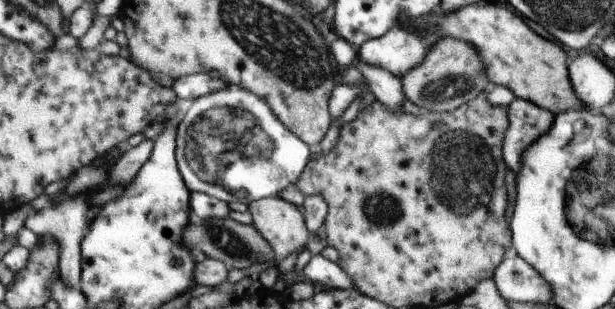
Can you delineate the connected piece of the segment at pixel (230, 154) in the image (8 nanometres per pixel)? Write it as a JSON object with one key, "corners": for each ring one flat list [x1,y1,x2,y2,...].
{"corners":[[230,85,208,96,190,102,178,135,178,160,190,192,206,193,228,203,234,201,233,192,244,192,245,203,261,198,278,197,279,192,296,184,312,158,312,149,291,129,286,128,276,113,270,110,264,97]]}

